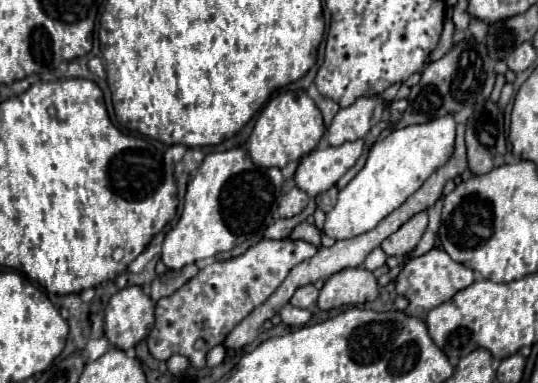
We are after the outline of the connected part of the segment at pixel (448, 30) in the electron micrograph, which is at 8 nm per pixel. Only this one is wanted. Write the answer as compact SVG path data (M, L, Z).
M449 20L443 26L440 41L437 47L426 59L426 64L436 61L443 57L453 46L454 24Z

